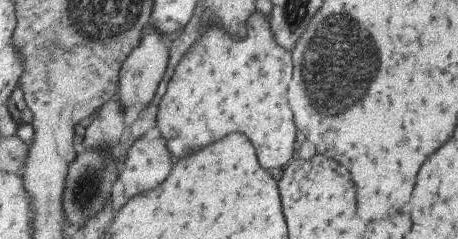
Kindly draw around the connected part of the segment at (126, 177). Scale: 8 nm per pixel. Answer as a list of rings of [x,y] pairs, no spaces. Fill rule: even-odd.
[[[140,136],[125,155],[126,162],[119,179],[128,198],[158,188],[172,172],[172,156],[160,136],[153,139]]]

